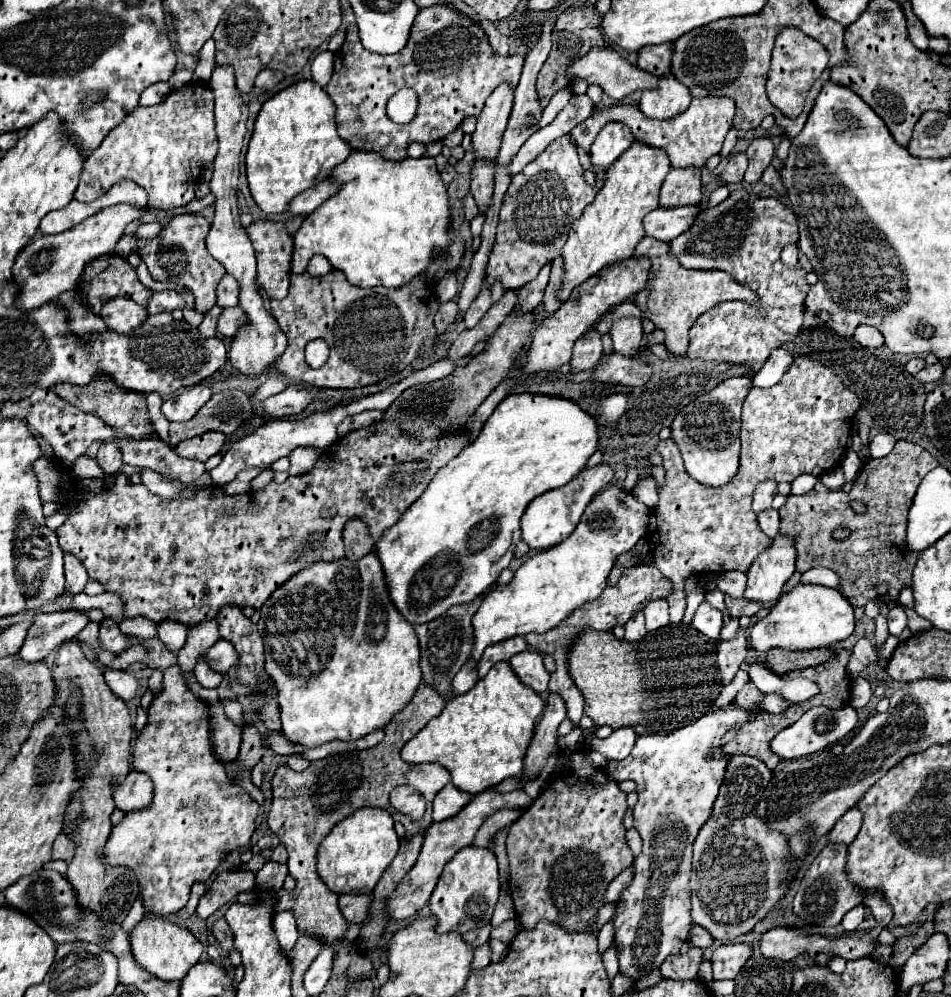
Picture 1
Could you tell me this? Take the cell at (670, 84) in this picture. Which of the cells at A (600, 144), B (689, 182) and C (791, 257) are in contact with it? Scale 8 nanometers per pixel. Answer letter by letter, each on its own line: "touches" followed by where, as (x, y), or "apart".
A: apart
B: apart
C: apart

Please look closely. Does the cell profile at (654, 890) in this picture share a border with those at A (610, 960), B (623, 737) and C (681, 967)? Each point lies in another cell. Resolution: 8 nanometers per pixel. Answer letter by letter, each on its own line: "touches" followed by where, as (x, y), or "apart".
A: touches (617, 957)
B: touches (628, 755)
C: touches (668, 958)

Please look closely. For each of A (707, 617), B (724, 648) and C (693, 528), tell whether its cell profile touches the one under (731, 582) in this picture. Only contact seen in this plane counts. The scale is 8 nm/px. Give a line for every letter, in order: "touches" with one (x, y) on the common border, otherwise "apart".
A: apart
B: apart
C: touches (733, 570)

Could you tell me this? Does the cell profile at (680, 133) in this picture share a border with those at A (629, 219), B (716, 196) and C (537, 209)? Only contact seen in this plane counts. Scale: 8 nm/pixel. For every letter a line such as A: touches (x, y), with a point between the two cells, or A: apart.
A: touches (656, 148)
B: apart
C: touches (572, 140)

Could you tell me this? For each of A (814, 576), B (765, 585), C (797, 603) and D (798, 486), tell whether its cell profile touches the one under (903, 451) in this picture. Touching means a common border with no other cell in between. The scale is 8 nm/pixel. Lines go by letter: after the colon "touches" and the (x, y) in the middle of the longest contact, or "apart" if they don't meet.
A: touches (825, 567)
B: touches (794, 544)
C: touches (845, 597)
D: touches (807, 492)

